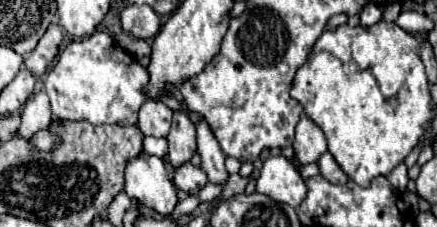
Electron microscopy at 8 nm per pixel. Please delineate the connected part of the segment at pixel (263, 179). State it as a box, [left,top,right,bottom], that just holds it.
[257,155,307,207]

